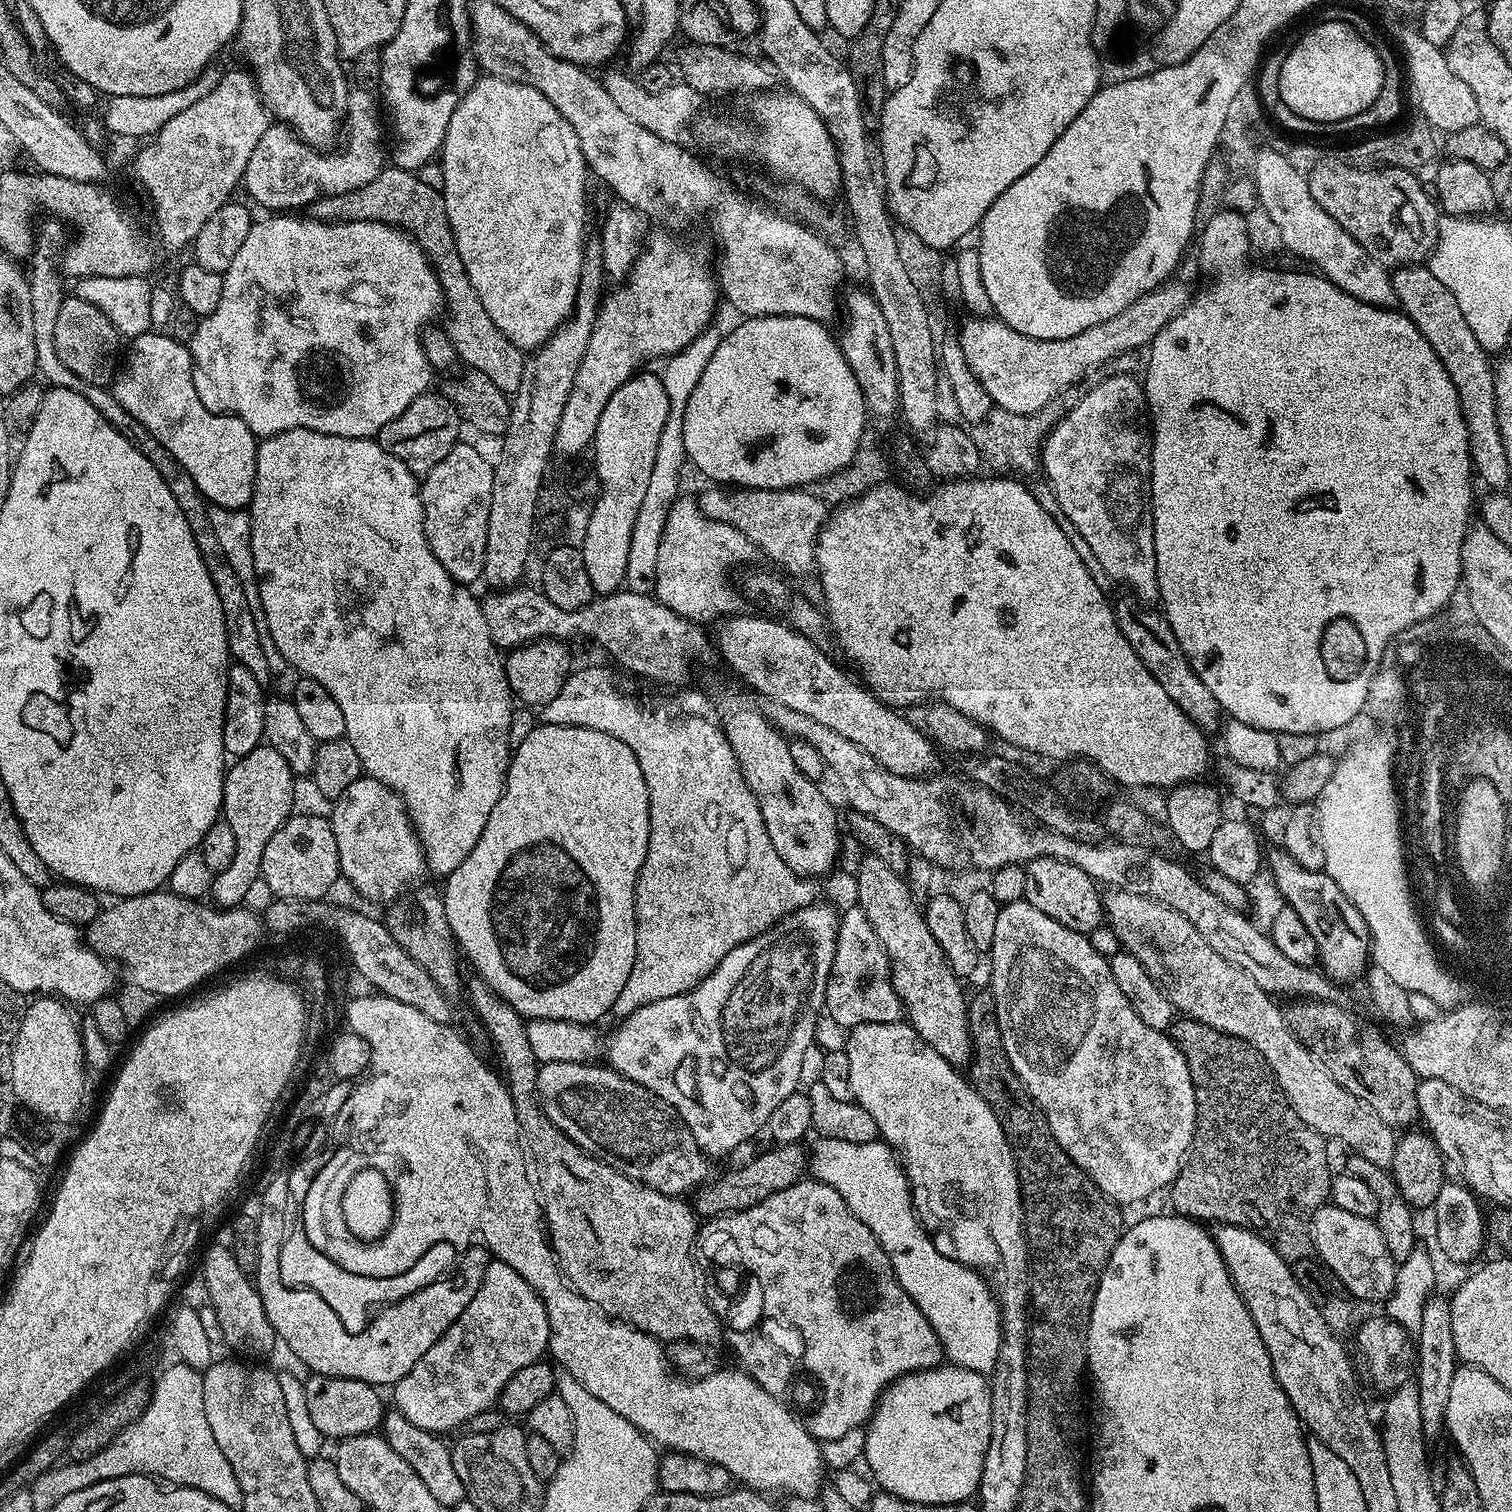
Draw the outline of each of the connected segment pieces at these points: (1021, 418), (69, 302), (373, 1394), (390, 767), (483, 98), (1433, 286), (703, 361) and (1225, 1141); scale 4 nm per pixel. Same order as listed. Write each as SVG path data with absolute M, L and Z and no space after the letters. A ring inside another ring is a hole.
M997 407L986 414L981 421L971 425L970 433L975 446L983 457L983 463L992 467L1000 474L1020 474L1016 472L1037 471L1038 457L1041 455L1044 441L1048 439L1048 433L1053 426L1060 421L1059 411L1045 410L1035 412L1027 416L1006 411Z
M74 294L61 302L58 318L54 322L54 350L58 358L62 358L62 366L78 374L82 382L103 388L108 388L113 383L122 356L120 343L120 333L110 322L110 318L106 318L106 314L98 310L98 306L90 306L90 302L82 302L82 298Z
M309 1375L303 1381L307 1413L322 1436L332 1442L339 1442L351 1436L360 1436L367 1432L375 1433L384 1423L386 1405L380 1397L381 1389L354 1378L337 1376Z
M286 429L276 436L263 437L257 443L250 515L256 585L274 646L282 650L282 658L286 658L293 669L297 668L301 677L321 683L330 697L338 702L345 719L344 735L361 759L363 771L392 788L404 800L408 817L415 822L417 836L427 838L432 835L432 848L430 844L430 850L424 853L427 871L439 878L448 877L457 864L466 862L470 850L474 850L478 838L482 838L482 830L486 830L490 810L498 806L498 798L504 793L508 762L514 751L510 738L514 697L506 678L504 656L490 638L490 630L486 630L481 601L478 596L476 600L469 585L458 584L453 576L446 574L446 566L442 566L430 550L424 533L424 511L417 477L398 458L387 453L376 438L342 438L318 433L314 429Z
M497 76L481 77L461 96L446 130L442 209L450 218L448 228L456 232L468 264L470 286L474 286L474 294L478 294L486 314L490 314L490 322L514 346L536 350L571 315L579 275L586 263L584 227L588 224L586 184L590 176L587 157L573 127L538 90Z
M1405 265L1391 273L1391 284L1394 286L1397 305L1405 316L1418 326L1419 332L1434 347L1439 360L1450 374L1458 390L1459 400L1463 404L1470 402L1495 403L1495 371L1489 353L1474 337L1474 332L1467 325L1466 318L1459 309L1454 294L1435 278L1427 265Z
M715 327L705 328L690 346L680 352L667 357L663 361L664 372L659 373L662 386L666 388L669 399L669 414L666 415L666 424L662 428L661 438L658 439L658 450L654 459L654 468L650 473L650 482L647 483L646 494L643 496L642 506L634 521L633 534L630 538L629 554L626 559L624 584L627 591L643 596L651 596L656 591L656 575L658 574L658 546L666 526L668 511L676 503L680 492L680 471L686 466L687 450L683 445L683 415L686 414L686 404L694 393L702 378L702 372L719 346L721 333L715 332Z
M1187 1018L1175 1025L1174 1039L1186 1058L1196 1091L1196 1132L1192 1136L1186 1163L1170 1185L1171 1211L1197 1222L1212 1220L1213 1225L1233 1224L1249 1228L1289 1262L1312 1256L1312 1220L1315 1212L1327 1203L1332 1191L1328 1174L1329 1145L1324 1137L1306 1126L1294 1109L1288 1112L1288 1100L1278 1086L1276 1075L1268 1076L1270 1070L1264 1072L1268 1064L1266 1061L1260 1064L1261 1054L1247 1041ZM1241 1088L1256 1088L1256 1096L1244 1096ZM1244 1100L1252 1100L1252 1104L1248 1104L1248 1112L1244 1112Z

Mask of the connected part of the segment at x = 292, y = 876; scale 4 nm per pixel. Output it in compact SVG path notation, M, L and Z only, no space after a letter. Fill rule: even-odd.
M294 814L270 838L262 854L262 869L275 899L320 900L340 877L340 862L336 838L327 817L314 814Z

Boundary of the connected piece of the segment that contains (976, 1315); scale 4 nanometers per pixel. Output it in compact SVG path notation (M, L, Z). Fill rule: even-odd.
M820 1136L816 1145L810 1148L810 1176L820 1180L826 1186L834 1186L838 1194L842 1194L842 1202L870 1226L870 1234L878 1238L882 1250L890 1258L890 1266L894 1266L894 1274L902 1284L902 1290L914 1298L918 1310L926 1314L926 1322L934 1326L934 1334L938 1334L938 1342L944 1348L945 1357L959 1368L974 1370L985 1374L992 1373L1000 1357L1002 1346L1002 1326L1000 1325L1000 1306L987 1280L976 1271L956 1260L950 1259L934 1246L931 1235L920 1223L916 1210L912 1206L912 1190L908 1176L893 1149L877 1138L870 1142L842 1142L842 1138L826 1138Z

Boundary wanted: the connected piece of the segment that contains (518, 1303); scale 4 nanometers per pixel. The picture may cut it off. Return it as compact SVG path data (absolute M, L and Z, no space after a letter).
M495 1258L489 1259L482 1274L481 1285L478 1286L478 1294L470 1298L470 1306L462 1310L462 1314L450 1325L414 1362L414 1376L408 1376L418 1380L420 1376L420 1394L432 1394L436 1396L436 1402L422 1402L420 1396L420 1408L416 1408L414 1416L424 1416L428 1420L428 1426L432 1426L432 1432L445 1434L452 1432L455 1428L460 1428L463 1424L471 1422L475 1416L480 1416L488 1407L495 1405L499 1401L502 1390L508 1382L526 1366L537 1363L542 1354L549 1351L552 1339L552 1321L550 1319L550 1308L546 1300L535 1292L530 1283L526 1281L513 1266L506 1266L506 1262Z

